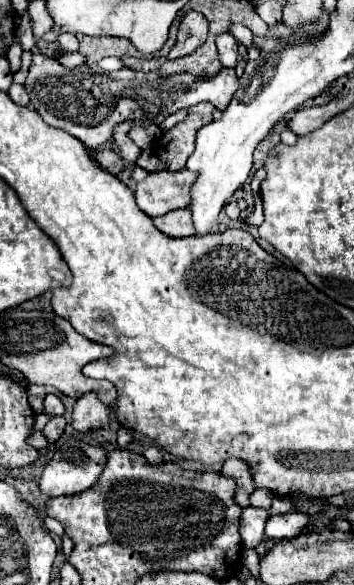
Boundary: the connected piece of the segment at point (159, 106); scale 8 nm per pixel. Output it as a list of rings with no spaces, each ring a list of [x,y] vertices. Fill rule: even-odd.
[[[34,54],[24,86],[30,96],[30,106],[44,118],[46,124],[66,130],[68,134],[78,138],[88,150],[96,150],[98,146],[112,140],[114,128],[122,122],[132,122],[134,126],[138,124],[160,126],[166,120],[166,116],[204,100],[224,110],[230,104],[240,82],[236,78],[234,68],[222,68],[220,74],[214,76],[214,80],[202,80],[188,72],[164,78],[156,72],[144,74],[132,68],[122,68],[116,72],[102,72],[102,70],[94,72],[88,66],[64,68],[54,58]],[[134,84],[150,84],[150,86],[138,88]]]

